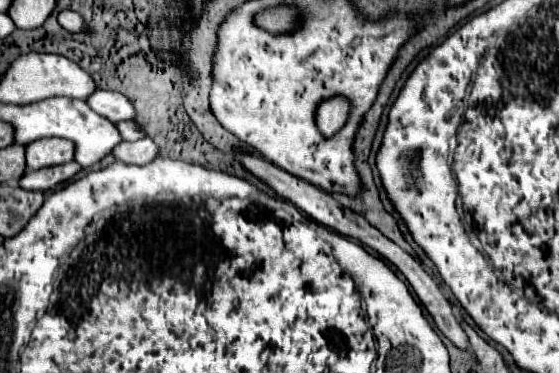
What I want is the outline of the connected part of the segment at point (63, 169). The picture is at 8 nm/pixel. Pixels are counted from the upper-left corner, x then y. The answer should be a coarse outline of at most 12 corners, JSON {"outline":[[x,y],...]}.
{"outline":[[69,162],[47,170],[25,172],[23,190],[45,190],[71,180],[79,164]]}

